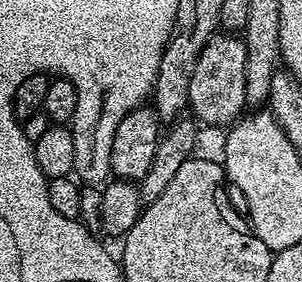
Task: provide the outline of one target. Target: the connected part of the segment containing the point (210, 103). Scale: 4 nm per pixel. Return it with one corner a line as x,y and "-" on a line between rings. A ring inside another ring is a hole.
214,33
203,45
199,61
195,61
195,74
191,76
188,110
198,124
228,128
246,110
247,49
244,38
233,33

